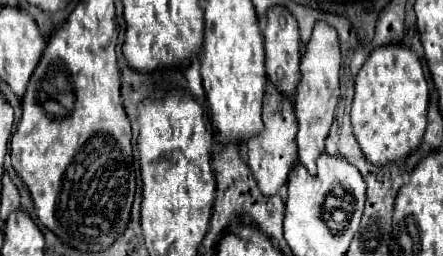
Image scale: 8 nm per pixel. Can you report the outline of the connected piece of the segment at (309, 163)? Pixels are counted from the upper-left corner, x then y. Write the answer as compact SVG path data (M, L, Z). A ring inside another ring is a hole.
M317 22L313 36L307 44L307 52L303 54L303 82L299 82L299 92L295 94L295 118L297 118L297 146L299 146L299 162L313 176L315 160L325 148L325 138L333 124L333 112L339 100L339 68L341 68L341 50L337 32L325 22Z

